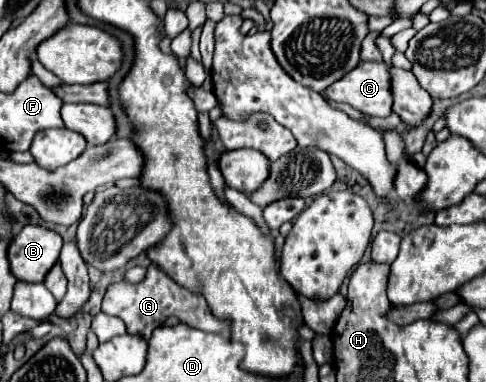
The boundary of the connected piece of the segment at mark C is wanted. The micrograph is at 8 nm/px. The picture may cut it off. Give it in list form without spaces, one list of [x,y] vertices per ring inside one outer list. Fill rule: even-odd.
[[[362,61],[356,69],[326,89],[326,97],[336,103],[348,103],[354,109],[372,115],[388,117],[390,109],[390,67],[382,63]]]

